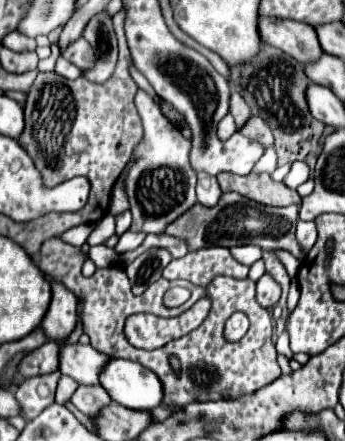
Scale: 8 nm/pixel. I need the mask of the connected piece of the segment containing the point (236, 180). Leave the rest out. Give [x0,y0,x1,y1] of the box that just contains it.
[217,174,301,206]

